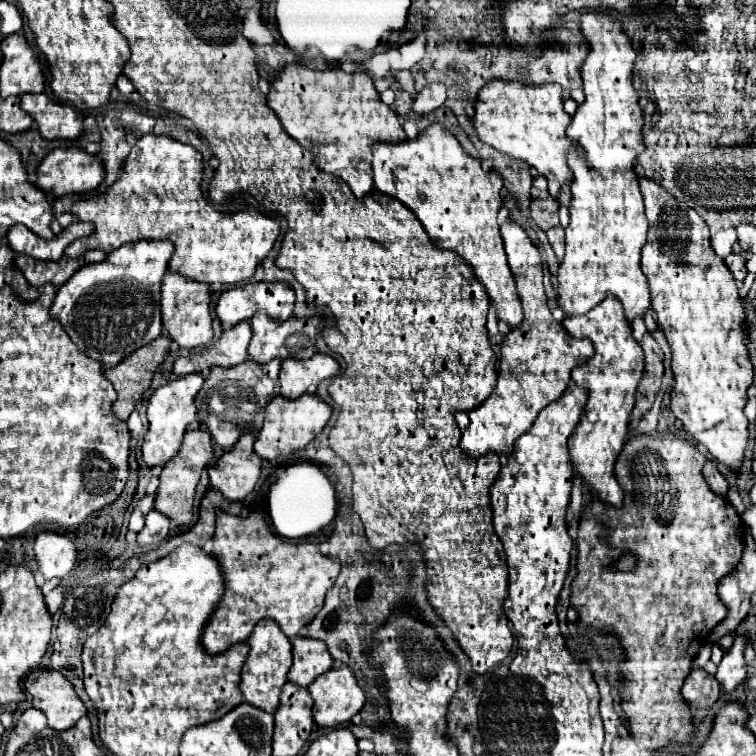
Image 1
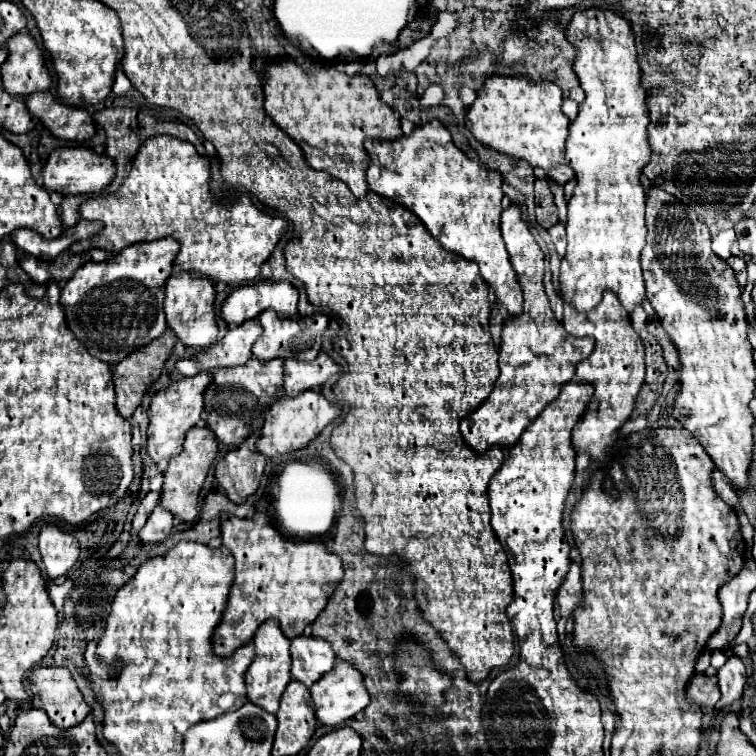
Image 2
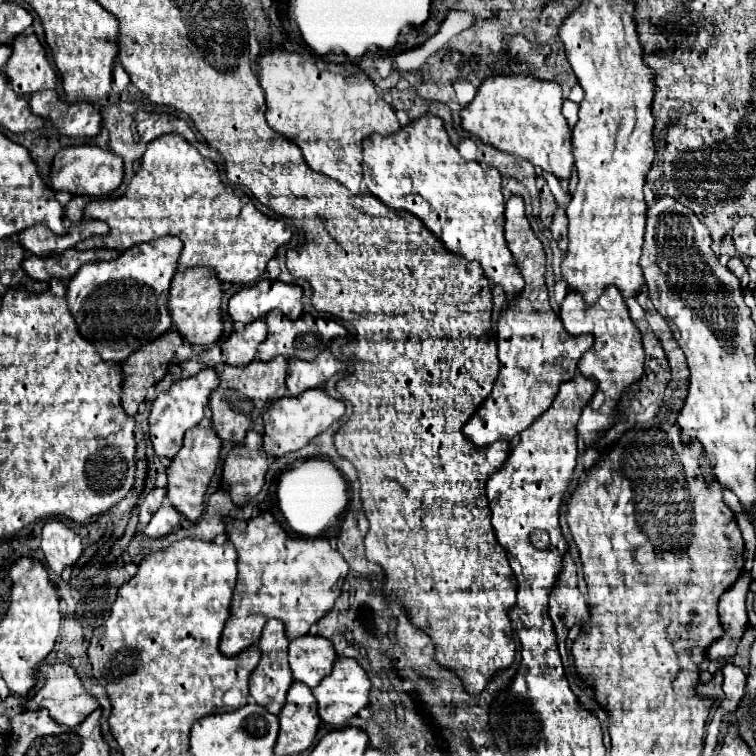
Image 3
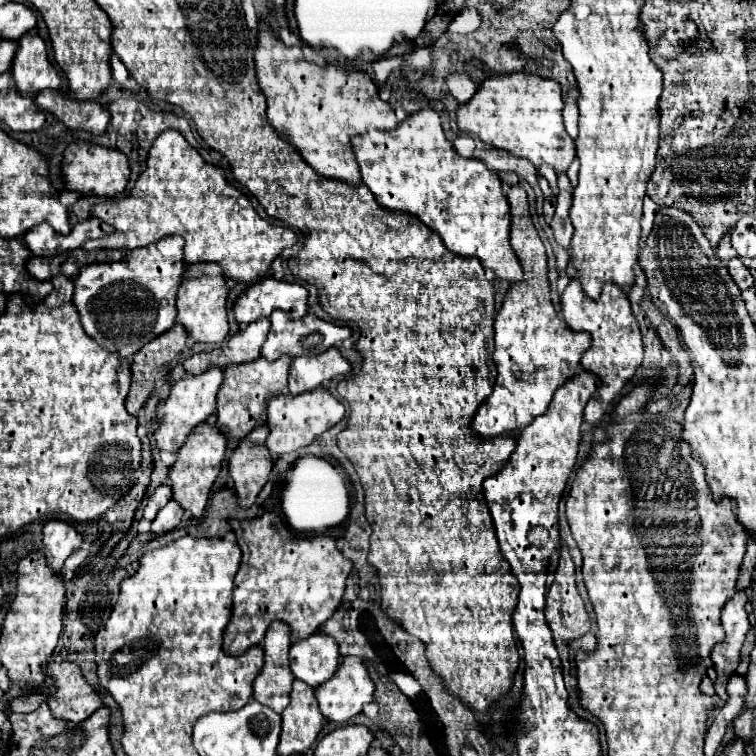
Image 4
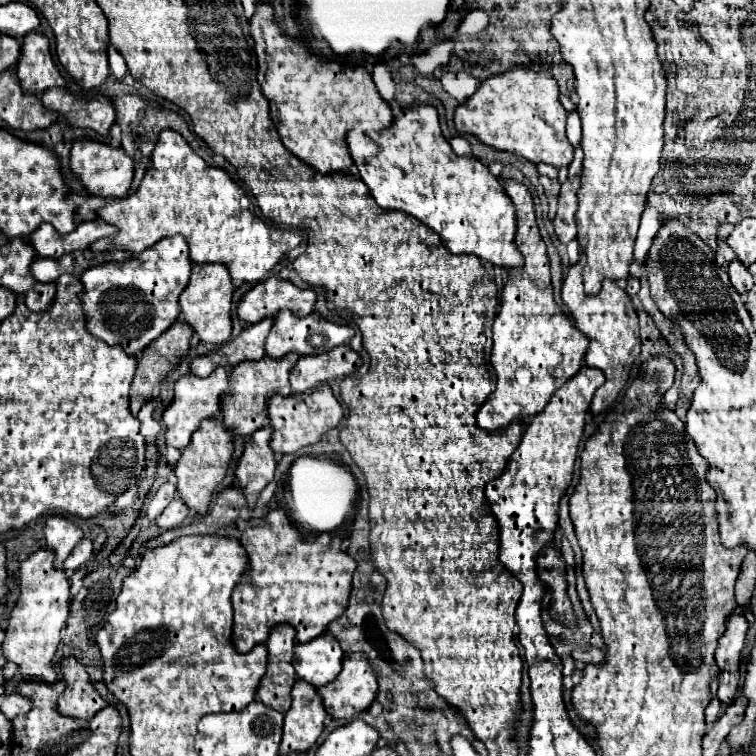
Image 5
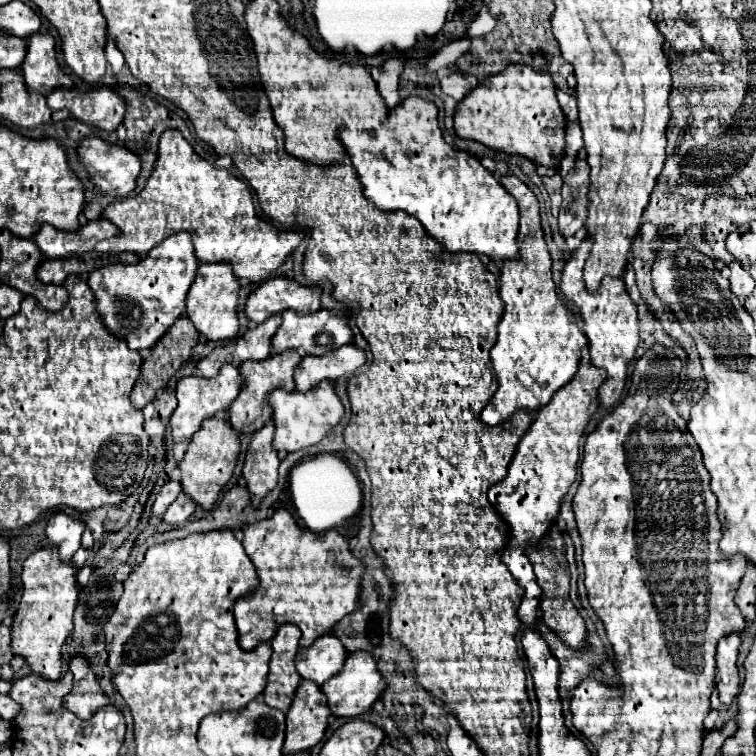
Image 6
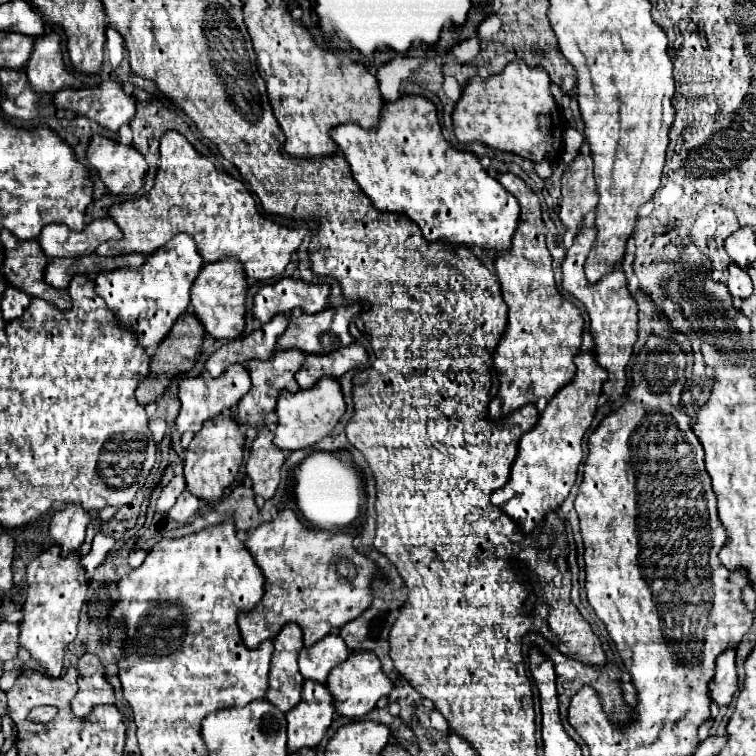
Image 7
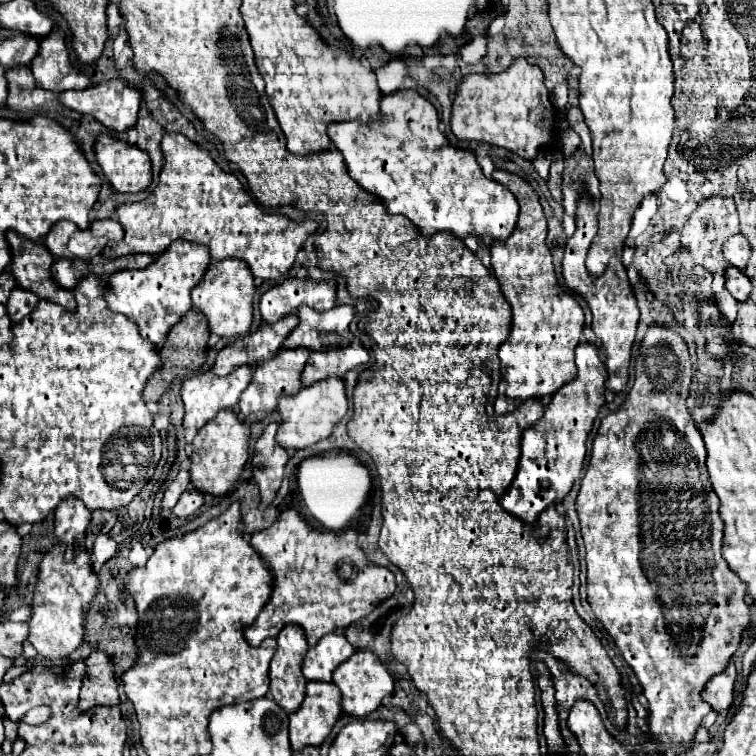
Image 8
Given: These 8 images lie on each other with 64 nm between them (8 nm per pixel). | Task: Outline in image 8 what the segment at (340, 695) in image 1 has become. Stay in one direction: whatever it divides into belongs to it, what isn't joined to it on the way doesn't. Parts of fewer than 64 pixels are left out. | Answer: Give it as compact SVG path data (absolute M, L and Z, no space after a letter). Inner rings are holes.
M356 650L344 664L340 664L334 672L332 680L340 692L342 692L342 708L350 716L364 718L370 712L374 712L386 696L392 696L394 692L394 676L388 672L388 668L380 662L380 658L370 650Z

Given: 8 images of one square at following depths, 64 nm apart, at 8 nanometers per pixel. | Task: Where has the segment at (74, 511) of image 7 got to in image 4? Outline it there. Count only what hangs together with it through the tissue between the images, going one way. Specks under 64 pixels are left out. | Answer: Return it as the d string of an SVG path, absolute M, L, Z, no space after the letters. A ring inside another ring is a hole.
M50 520L44 526L44 546L48 554L50 568L60 572L64 560L82 546L82 536L76 532L74 526L62 522L62 520Z

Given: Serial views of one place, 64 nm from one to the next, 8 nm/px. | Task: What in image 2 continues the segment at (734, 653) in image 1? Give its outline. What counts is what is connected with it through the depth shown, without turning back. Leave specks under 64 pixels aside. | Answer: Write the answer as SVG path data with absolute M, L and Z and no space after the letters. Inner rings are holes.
M730 656L728 662L718 670L718 684L720 684L722 698L716 704L716 712L730 708L732 702L742 696L746 682L748 682L748 676L742 660L738 656Z

